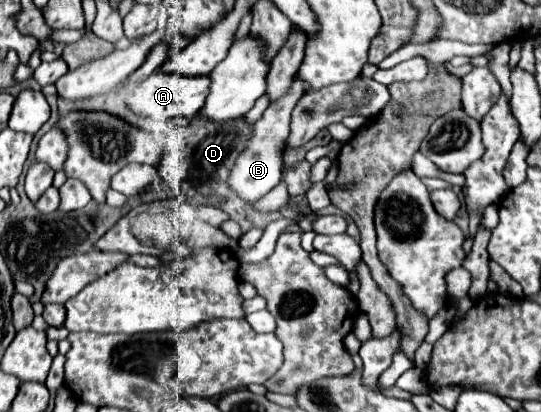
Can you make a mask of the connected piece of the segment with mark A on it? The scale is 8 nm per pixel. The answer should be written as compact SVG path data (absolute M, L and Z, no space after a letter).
M153 72L147 80L143 80L139 86L135 86L127 96L127 106L143 116L149 116L153 120L161 118L175 118L175 116L187 116L193 118L201 106L205 104L209 96L209 76L181 76L181 74L167 74L167 72Z

